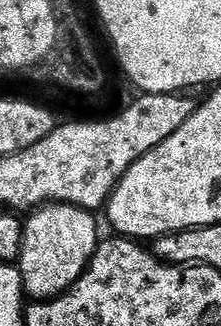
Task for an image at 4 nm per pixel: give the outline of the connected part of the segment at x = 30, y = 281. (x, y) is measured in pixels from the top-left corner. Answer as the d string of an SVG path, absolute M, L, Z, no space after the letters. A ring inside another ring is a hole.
M44 204L26 215L17 265L28 299L57 298L85 273L101 241L95 218L92 211L62 204Z

